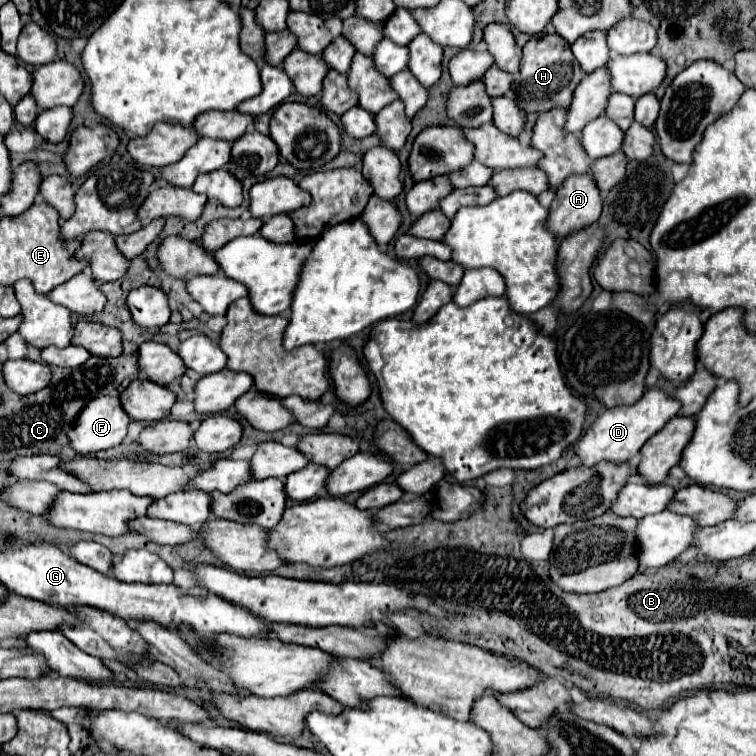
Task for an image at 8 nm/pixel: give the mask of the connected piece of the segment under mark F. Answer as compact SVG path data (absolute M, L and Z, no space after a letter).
M119 394L99 396L85 406L85 412L81 412L81 420L77 420L77 428L69 432L71 446L79 454L119 446L127 436L127 428L131 422L133 418L123 410Z

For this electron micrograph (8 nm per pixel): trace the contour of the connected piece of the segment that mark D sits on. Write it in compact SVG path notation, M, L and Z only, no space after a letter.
M649 388L635 404L631 406L617 406L605 410L581 436L581 440L575 444L575 454L581 458L583 466L593 466L599 460L611 460L611 462L629 462L639 454L643 444L655 436L663 426L675 418L681 410L681 402L673 396L669 396L661 388Z

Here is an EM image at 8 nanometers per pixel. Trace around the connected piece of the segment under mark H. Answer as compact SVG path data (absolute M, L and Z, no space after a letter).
M545 34L541 38L531 38L523 46L523 62L521 62L521 74L519 84L515 86L517 92L517 104L523 108L523 112L547 112L553 106L569 106L573 92L577 84L581 82L583 72L579 62L575 60L571 52L571 44L563 40L557 34Z

